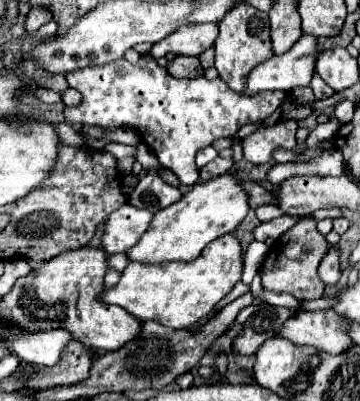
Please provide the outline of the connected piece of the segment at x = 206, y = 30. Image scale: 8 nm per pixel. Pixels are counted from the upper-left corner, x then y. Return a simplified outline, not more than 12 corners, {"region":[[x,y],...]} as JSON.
{"region":[[189,24],[153,44],[149,56],[199,56],[213,46],[217,24]]}

